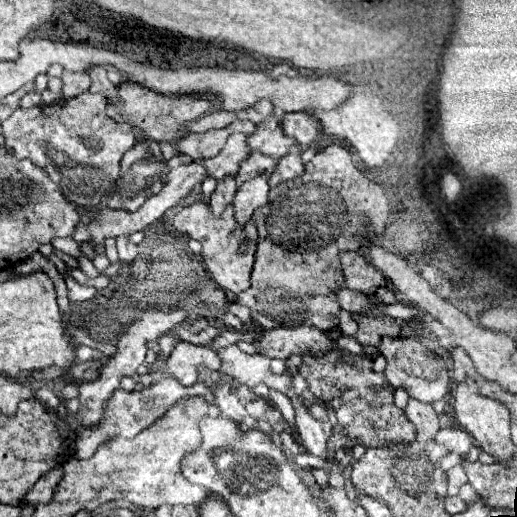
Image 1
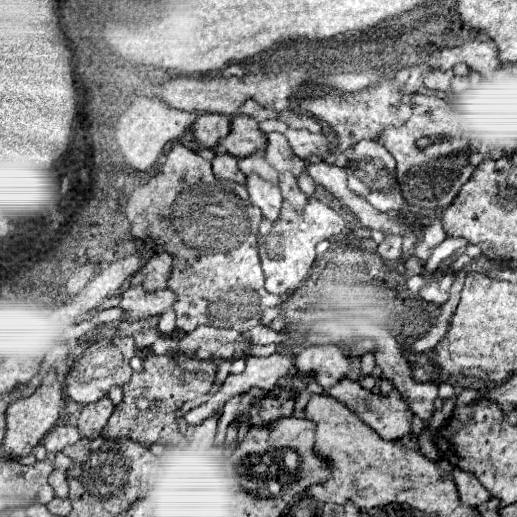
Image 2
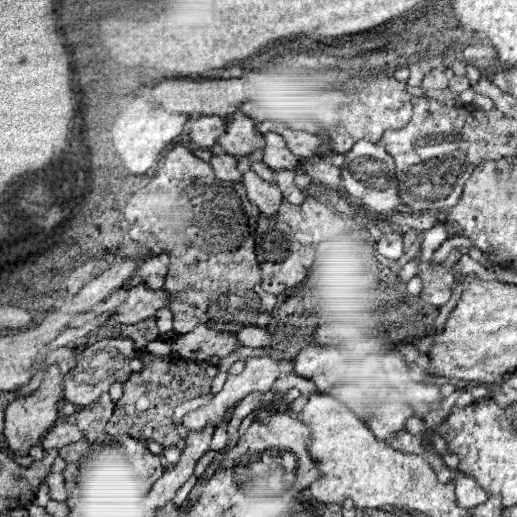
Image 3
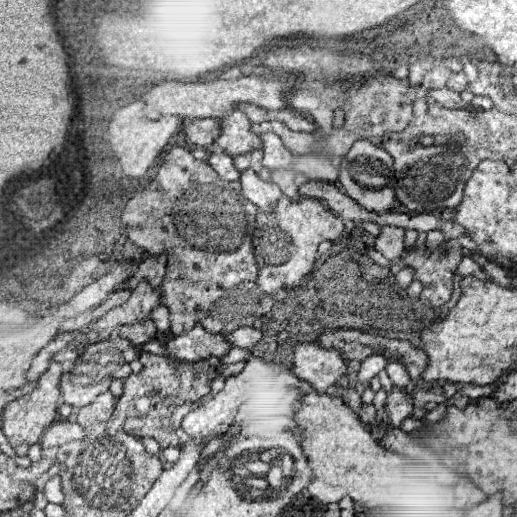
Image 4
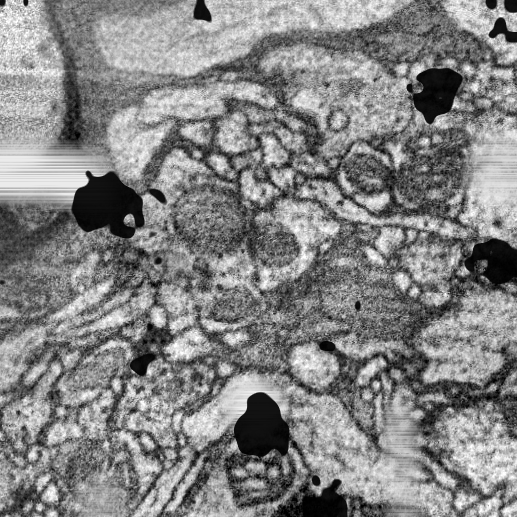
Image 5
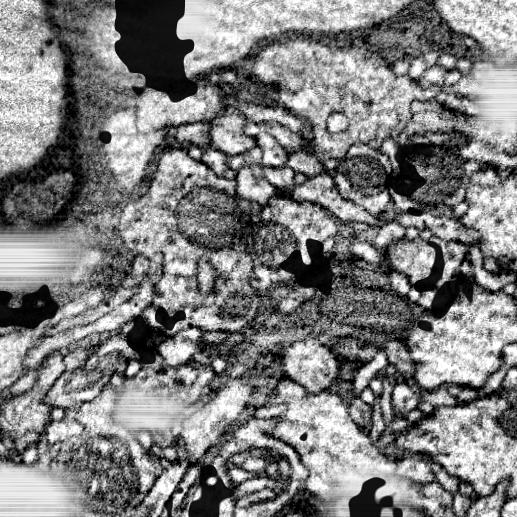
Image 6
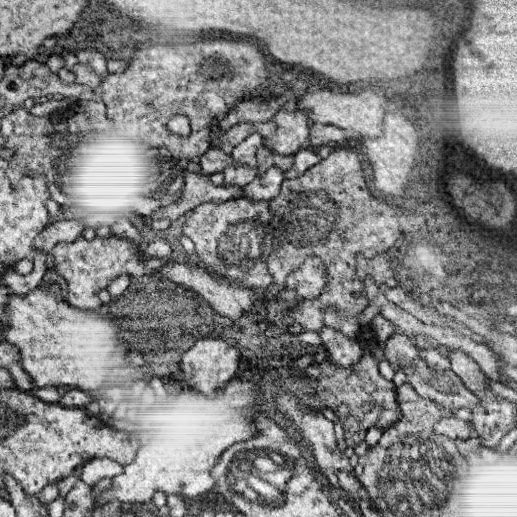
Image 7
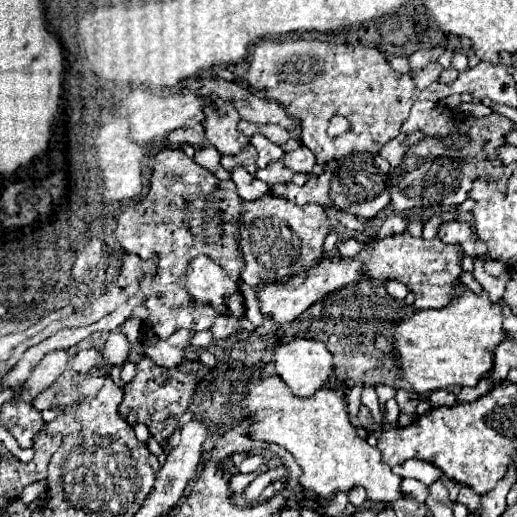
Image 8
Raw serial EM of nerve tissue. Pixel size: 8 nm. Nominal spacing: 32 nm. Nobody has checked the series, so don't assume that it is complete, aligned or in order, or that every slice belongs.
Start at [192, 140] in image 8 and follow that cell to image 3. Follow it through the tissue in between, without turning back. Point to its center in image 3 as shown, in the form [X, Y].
[206, 131]

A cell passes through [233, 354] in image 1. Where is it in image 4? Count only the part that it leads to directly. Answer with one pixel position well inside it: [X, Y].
[215, 418]

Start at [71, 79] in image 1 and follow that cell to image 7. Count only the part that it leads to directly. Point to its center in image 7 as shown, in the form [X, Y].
[82, 74]

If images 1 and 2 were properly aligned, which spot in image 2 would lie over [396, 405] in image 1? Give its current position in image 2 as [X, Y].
[120, 405]

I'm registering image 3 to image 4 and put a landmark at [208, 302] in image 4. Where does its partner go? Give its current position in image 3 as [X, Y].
[208, 302]

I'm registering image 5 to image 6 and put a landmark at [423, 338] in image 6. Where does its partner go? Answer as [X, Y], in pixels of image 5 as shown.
[423, 338]

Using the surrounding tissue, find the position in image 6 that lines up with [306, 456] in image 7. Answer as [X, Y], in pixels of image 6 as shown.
[210, 456]

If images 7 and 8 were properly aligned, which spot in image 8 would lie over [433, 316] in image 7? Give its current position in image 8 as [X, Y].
[83, 316]

